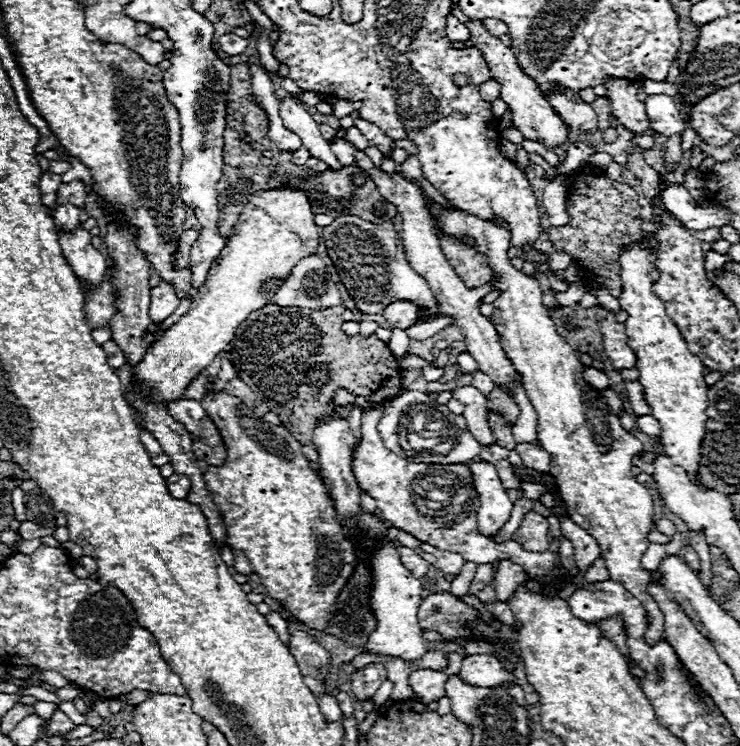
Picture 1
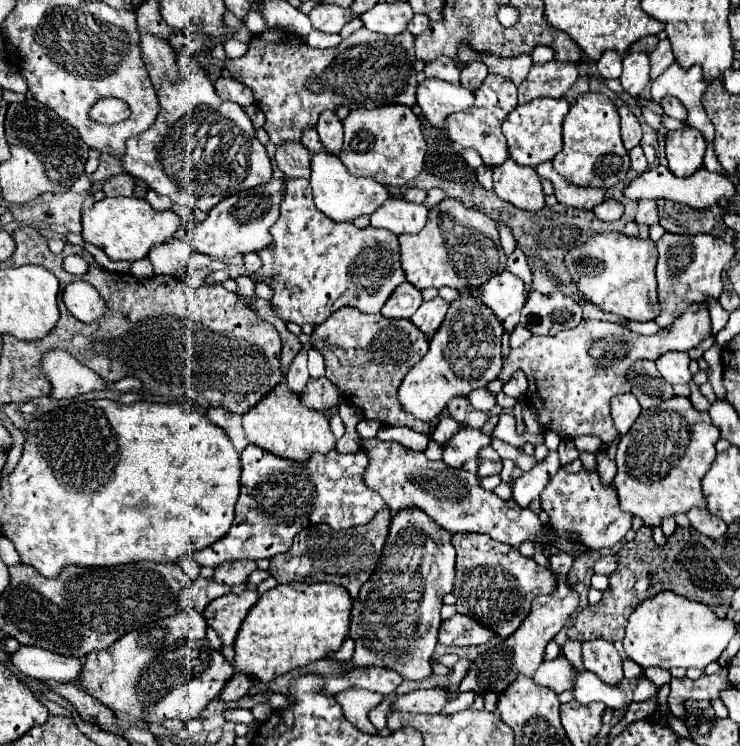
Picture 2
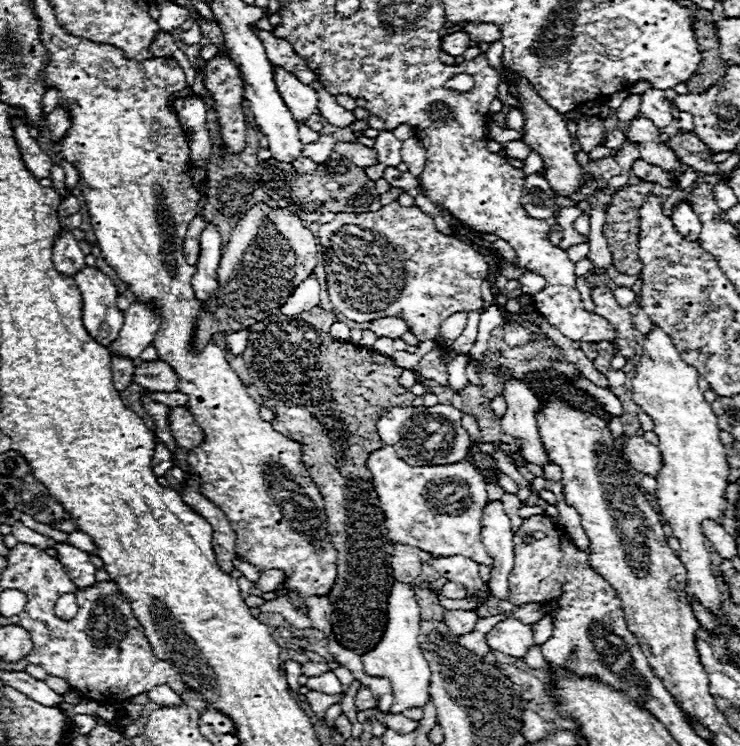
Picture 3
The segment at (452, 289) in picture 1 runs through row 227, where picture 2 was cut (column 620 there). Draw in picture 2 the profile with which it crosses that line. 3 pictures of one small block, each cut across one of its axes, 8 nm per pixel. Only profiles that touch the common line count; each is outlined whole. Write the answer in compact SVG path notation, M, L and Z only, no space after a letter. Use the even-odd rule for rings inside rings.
M620 394L612 400L612 420L620 434L626 434L640 414L640 404L632 394Z

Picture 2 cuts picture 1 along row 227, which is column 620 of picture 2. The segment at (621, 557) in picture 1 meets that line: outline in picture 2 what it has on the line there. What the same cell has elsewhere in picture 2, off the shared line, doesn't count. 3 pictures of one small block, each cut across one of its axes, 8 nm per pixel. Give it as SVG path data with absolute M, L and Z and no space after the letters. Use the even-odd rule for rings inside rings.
M672 396L662 402L656 416L656 422L646 428L650 432L630 428L620 438L616 452L618 474L614 486L618 490L620 508L640 516L646 526L658 526L662 516L684 514L694 506L706 508L706 496L700 482L716 458L714 444L720 438L718 428L710 424L706 414L696 412L684 396Z

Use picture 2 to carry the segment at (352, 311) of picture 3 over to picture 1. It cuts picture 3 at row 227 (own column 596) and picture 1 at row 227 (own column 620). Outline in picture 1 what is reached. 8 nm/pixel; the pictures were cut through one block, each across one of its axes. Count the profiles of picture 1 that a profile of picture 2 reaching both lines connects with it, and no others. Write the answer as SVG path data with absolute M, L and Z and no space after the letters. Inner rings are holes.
M340 216L322 230L322 238L328 248L328 256L332 258L344 286L348 288L348 294L354 298L360 312L378 314L396 300L410 300L422 310L436 308L428 282L416 274L406 260L402 240L394 230L392 220L384 224L372 224L358 216ZM350 236L354 236L354 240L350 240Z

